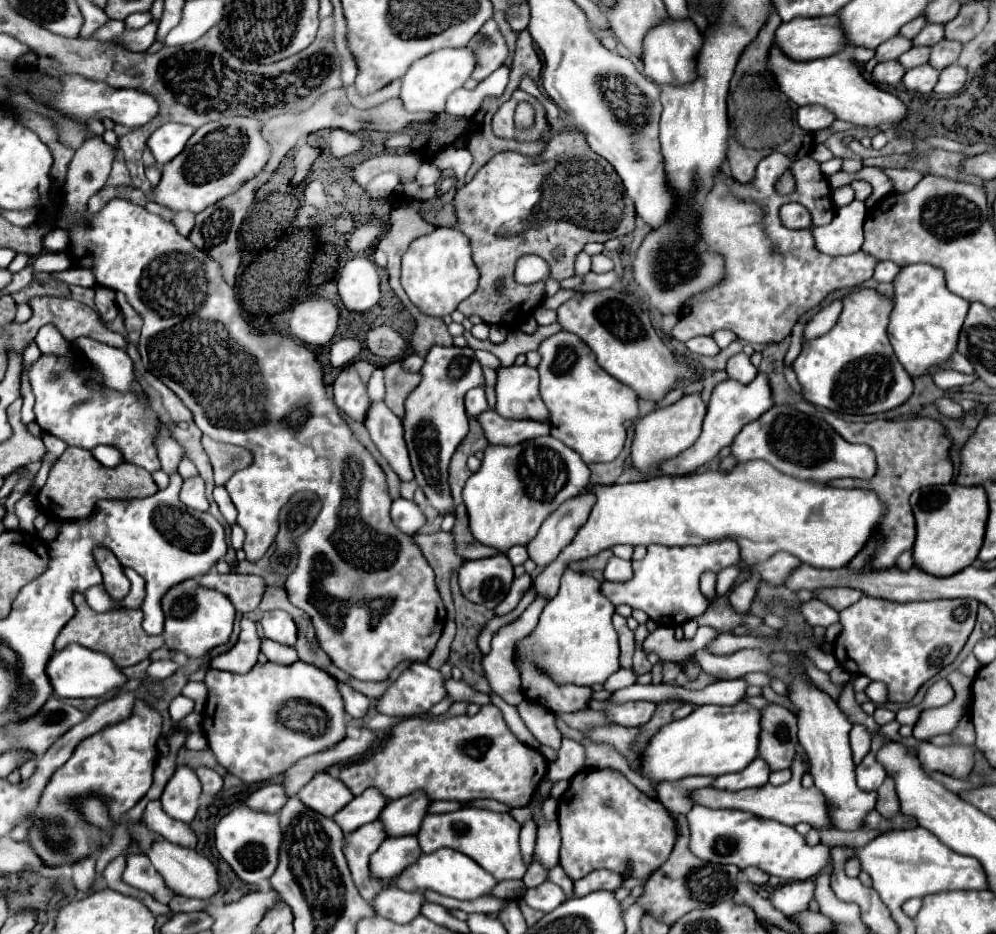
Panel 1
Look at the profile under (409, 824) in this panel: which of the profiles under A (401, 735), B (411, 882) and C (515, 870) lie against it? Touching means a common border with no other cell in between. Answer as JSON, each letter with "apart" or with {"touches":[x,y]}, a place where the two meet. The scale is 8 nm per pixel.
{"A":{"touches":[410,794]},"B":"apart","C":{"touches":[420,825]}}

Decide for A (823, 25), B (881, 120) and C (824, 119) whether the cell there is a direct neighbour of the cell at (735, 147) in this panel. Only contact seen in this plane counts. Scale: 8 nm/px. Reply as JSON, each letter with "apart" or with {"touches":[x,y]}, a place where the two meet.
{"A":{"touches":[774,33]},"B":{"touches":[776,80]},"C":{"touches":[799,127]}}

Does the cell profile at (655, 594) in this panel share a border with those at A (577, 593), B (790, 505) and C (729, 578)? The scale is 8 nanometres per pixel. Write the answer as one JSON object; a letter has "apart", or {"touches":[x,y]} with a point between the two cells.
{"A":{"touches":[606,596]},"B":{"touches":[702,544]},"C":{"touches":[728,567]}}

